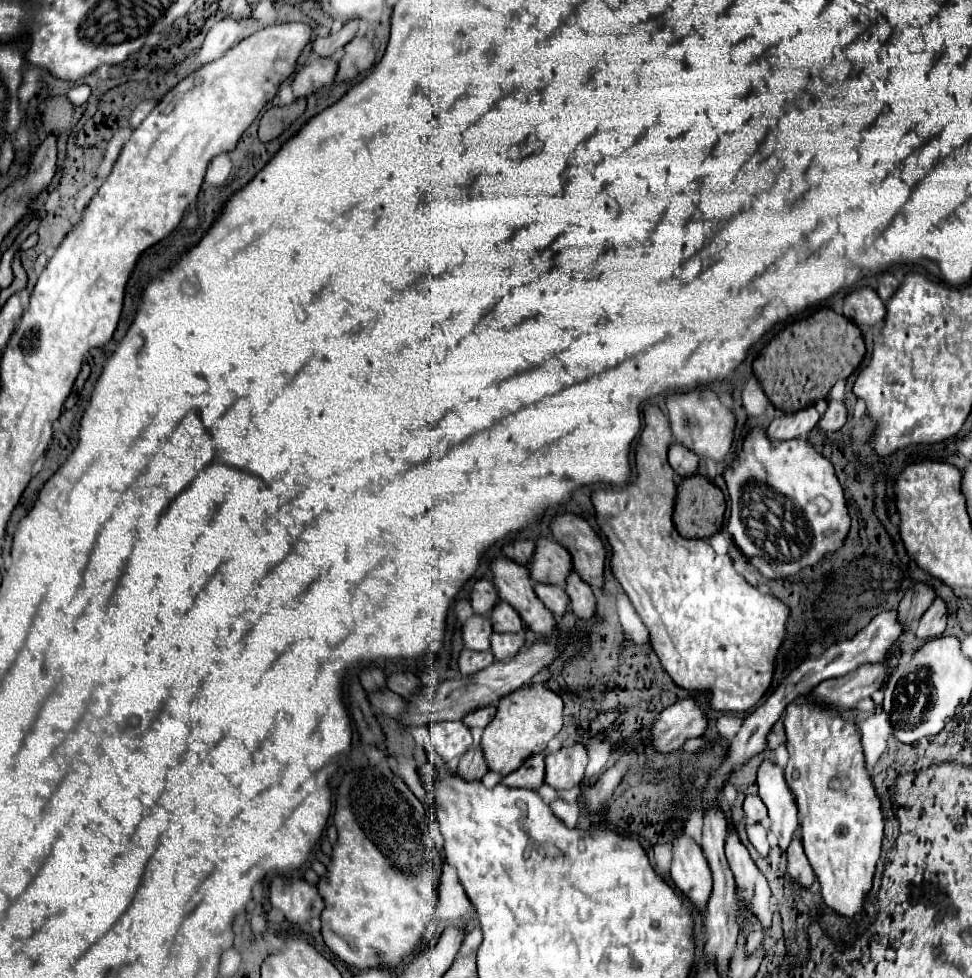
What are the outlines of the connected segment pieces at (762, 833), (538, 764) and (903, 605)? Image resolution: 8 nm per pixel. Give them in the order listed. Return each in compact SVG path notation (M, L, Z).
M761 823L747 825L747 839L763 857L767 857L769 849L771 849L769 847L769 835L767 835L767 829Z
M541 753L529 757L521 769L503 777L503 785L507 787L527 787L537 791L543 783L545 783L545 755Z
M915 583L913 587L907 589L903 601L899 603L897 611L899 615L903 615L899 617L899 621L909 625L911 621L919 619L927 611L933 599L935 599L935 589L929 583Z

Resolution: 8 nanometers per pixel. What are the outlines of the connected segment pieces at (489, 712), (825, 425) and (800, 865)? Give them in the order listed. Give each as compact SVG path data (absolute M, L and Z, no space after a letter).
M487 705L487 709L483 707L483 709L477 709L475 713L467 715L467 717L463 719L463 723L465 723L467 727L481 727L481 729L485 729L487 723L491 723L491 719L495 717L495 711L497 711L495 705Z
M831 399L829 401L829 409L821 417L817 429L819 429L821 435L831 435L831 433L839 431L845 425L845 421L847 421L847 409L845 409L845 405Z
M793 839L789 849L787 849L787 875L791 877L793 883L809 889L815 881L815 875L813 875L813 869L803 853L803 845L801 845L801 839Z

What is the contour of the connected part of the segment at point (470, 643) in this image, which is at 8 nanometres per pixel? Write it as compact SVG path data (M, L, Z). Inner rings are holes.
M473 615L463 625L463 641L473 651L489 651L491 633L491 619L485 615Z

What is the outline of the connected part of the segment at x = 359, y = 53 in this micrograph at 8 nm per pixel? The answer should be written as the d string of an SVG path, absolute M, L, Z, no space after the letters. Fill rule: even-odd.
M355 37L343 47L343 57L339 61L337 81L347 81L367 71L375 63L375 47L369 37Z

